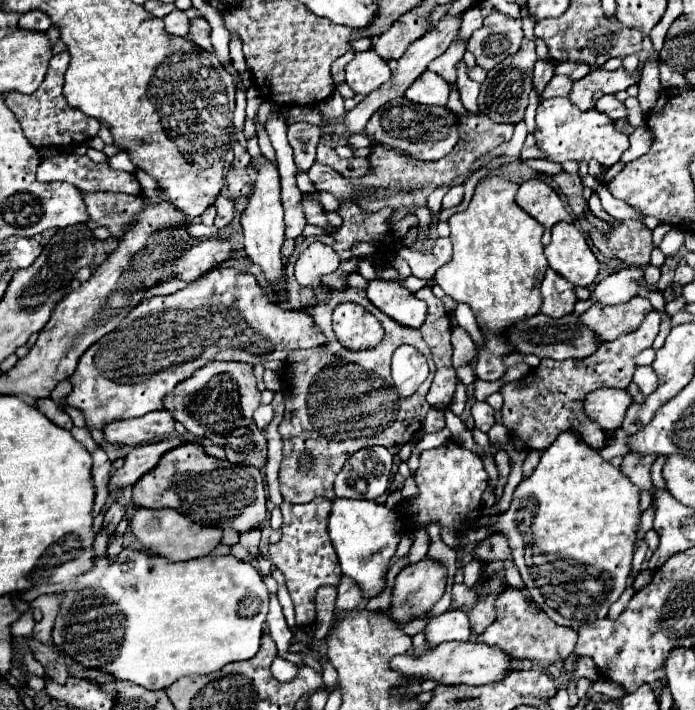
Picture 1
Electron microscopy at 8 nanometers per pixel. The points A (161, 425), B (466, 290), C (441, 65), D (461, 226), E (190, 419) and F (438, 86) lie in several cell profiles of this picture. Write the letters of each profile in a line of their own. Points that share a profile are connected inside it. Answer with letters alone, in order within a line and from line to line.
A
B D
C
E
F

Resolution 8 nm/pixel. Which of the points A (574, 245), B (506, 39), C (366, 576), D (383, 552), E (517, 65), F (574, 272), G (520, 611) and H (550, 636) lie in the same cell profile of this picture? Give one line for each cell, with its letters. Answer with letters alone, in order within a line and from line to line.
A F
B
C D
E
G H

